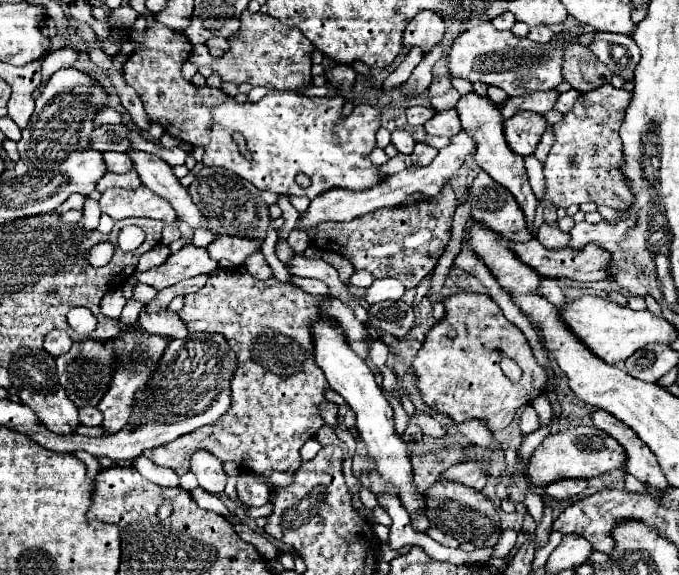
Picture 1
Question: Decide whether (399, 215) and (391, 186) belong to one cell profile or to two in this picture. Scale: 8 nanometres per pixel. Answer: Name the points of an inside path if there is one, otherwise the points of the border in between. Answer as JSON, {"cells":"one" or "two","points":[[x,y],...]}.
{"cells":"two","points":[[319,224],[323,222],[350,222],[359,216],[379,210],[379,208],[404,205]]}

